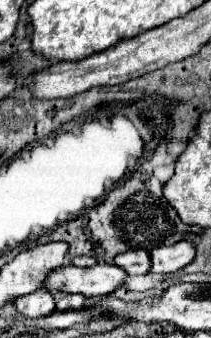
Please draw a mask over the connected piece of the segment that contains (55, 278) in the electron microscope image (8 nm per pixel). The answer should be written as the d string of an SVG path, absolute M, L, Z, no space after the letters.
M98 262L92 268L76 268L76 266L62 266L54 268L46 280L46 290L60 290L60 292L76 292L86 298L104 298L112 294L124 280L122 268L114 264Z

